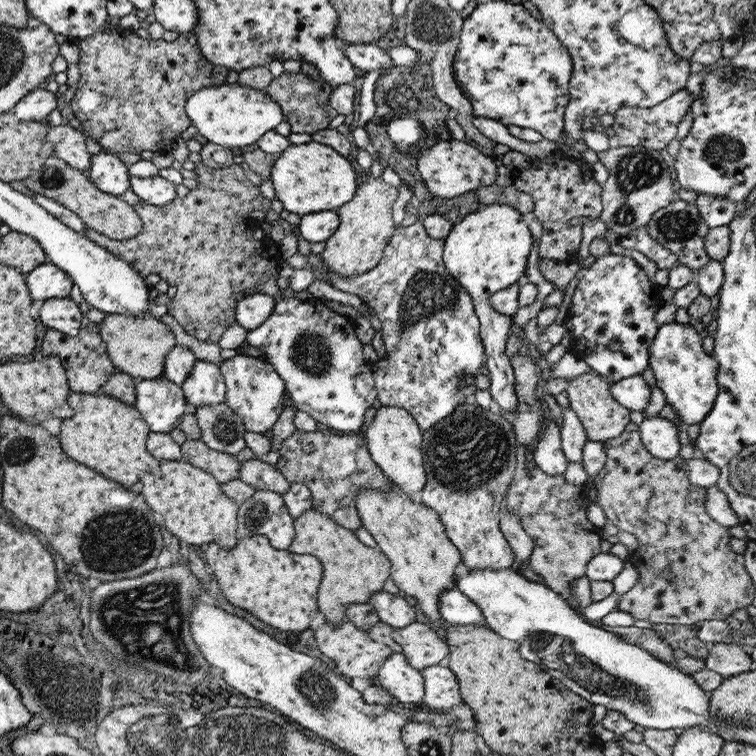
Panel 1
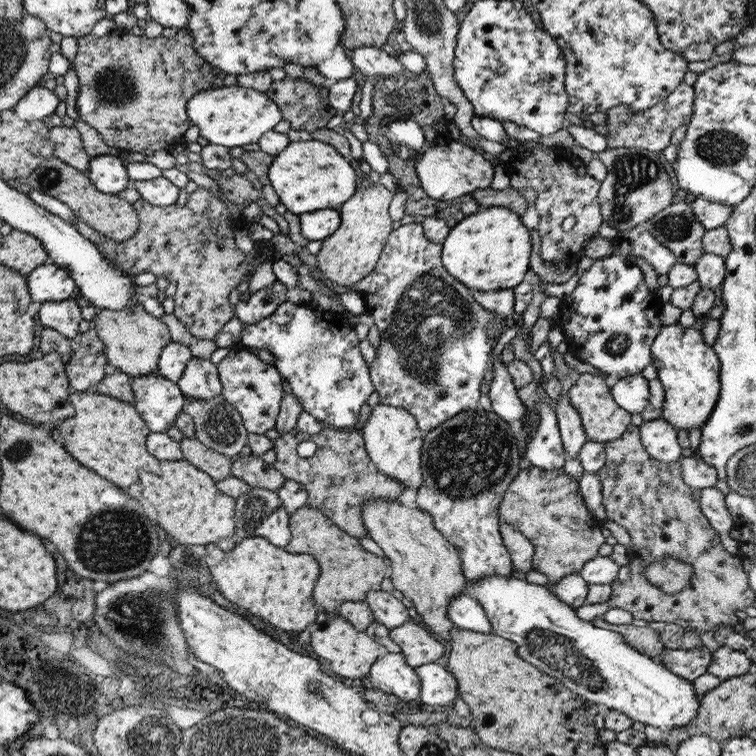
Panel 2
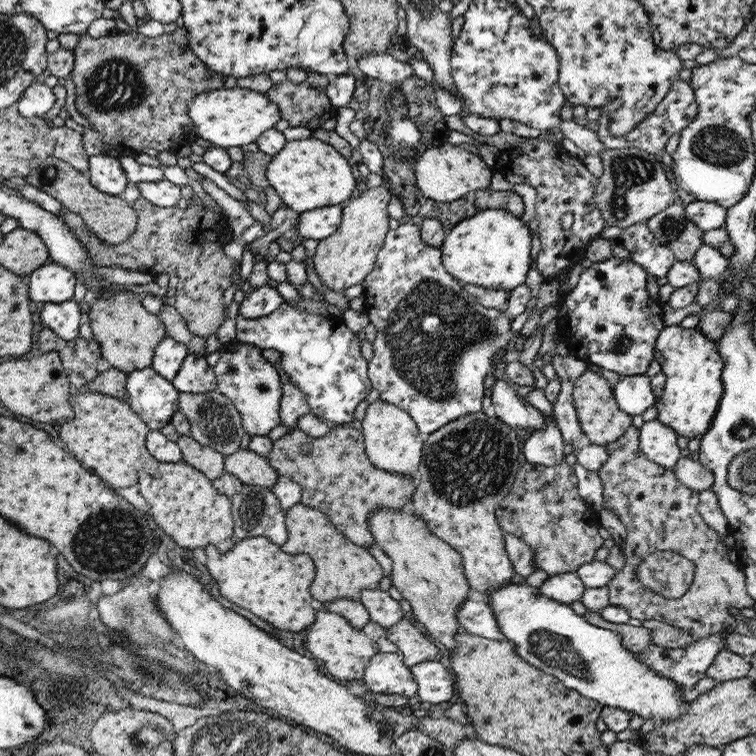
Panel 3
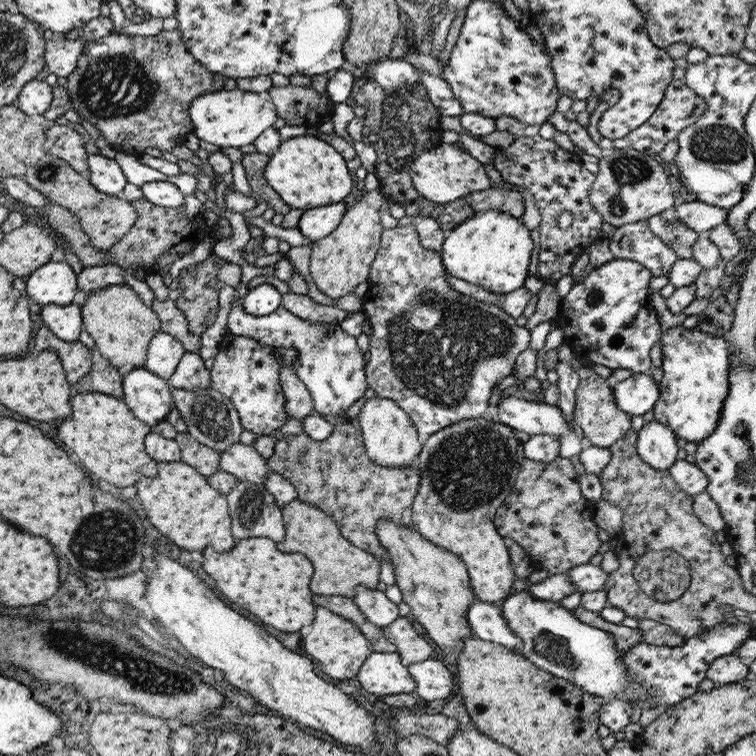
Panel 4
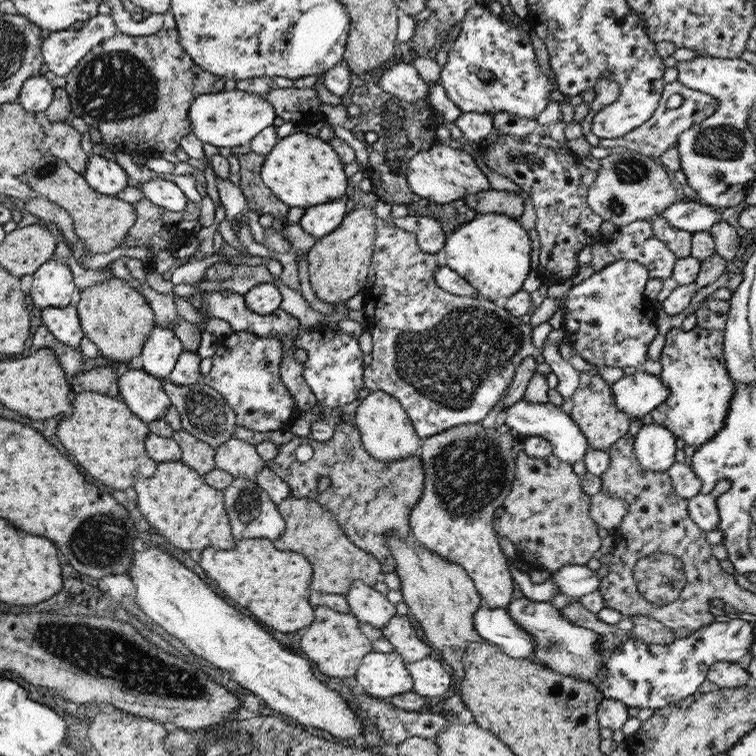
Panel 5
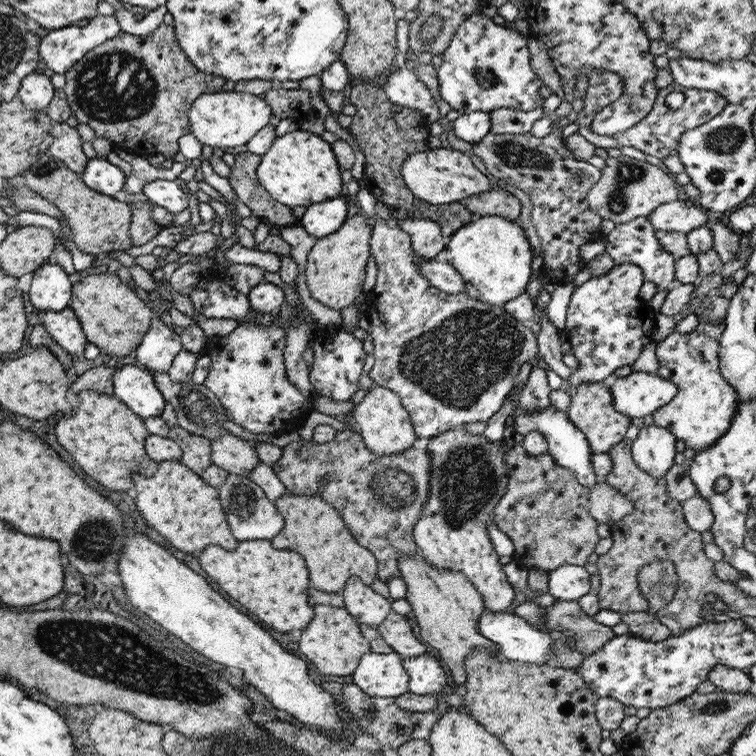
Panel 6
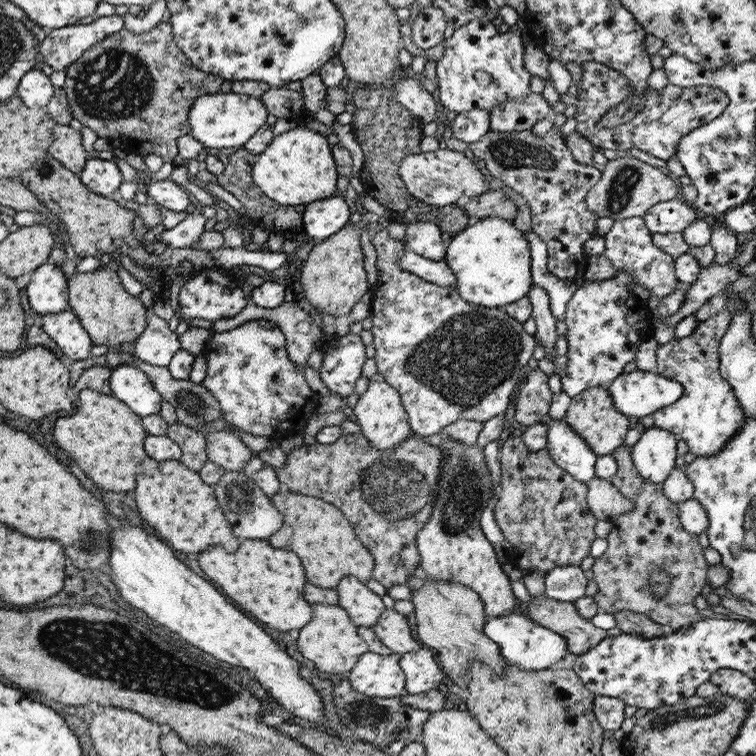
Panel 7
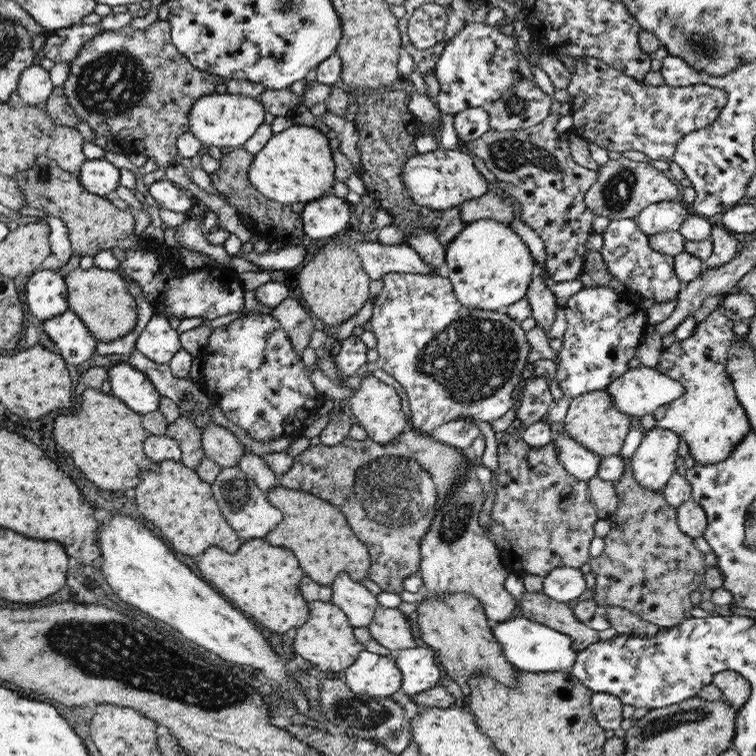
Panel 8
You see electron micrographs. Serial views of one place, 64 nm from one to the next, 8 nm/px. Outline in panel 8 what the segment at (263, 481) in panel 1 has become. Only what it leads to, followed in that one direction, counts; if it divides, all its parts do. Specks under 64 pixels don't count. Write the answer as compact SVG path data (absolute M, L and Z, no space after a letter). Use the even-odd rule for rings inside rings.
M214 423L201 431L200 441L204 456L220 467L235 467L247 451L233 433Z

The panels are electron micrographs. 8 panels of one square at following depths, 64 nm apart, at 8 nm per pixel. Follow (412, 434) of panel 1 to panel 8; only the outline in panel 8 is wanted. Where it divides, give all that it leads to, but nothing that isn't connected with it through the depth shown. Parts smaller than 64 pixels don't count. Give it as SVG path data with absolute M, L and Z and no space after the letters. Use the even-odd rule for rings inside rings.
M365 375L360 380L355 393L348 398L349 405L346 411L353 417L353 421L365 430L367 438L380 445L387 444L409 427L401 411L399 396L395 393L395 389L372 375Z

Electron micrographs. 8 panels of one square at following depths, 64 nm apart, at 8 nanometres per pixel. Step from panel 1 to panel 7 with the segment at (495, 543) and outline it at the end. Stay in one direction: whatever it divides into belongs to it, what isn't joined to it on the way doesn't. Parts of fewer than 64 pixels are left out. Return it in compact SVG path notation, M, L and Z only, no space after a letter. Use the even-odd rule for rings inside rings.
M446 436L431 439L443 455L431 512L414 540L418 550L418 567L427 580L449 580L473 590L484 606L485 617L496 617L512 612L517 603L511 592L507 575L495 559L493 547L479 528L483 508L494 492L491 474L483 460L483 447L477 443L462 445Z

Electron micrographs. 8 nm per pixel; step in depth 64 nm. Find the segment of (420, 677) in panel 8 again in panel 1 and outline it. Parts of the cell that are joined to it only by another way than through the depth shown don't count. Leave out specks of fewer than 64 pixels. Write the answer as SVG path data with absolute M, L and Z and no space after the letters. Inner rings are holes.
M444 663L426 666L419 670L423 677L422 707L437 712L447 712L462 703L455 675Z

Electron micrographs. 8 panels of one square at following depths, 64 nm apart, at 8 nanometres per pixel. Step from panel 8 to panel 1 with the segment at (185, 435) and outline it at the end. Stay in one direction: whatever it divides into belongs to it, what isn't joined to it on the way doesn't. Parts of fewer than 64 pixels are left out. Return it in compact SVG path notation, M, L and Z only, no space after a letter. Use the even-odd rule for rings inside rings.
M187 438L180 444L180 451L181 460L208 472L220 484L238 478L240 464L234 455L217 452L200 440Z

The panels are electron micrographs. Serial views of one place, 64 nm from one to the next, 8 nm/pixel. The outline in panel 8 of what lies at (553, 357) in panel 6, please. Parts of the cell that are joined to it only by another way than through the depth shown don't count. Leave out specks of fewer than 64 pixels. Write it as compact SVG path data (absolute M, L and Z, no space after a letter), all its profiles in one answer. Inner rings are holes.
M534 266L524 297L529 303L531 318L535 320L535 324L543 330L544 334L551 338L548 330L551 328L554 319L556 304L553 293L545 286L544 276L546 274L544 266Z

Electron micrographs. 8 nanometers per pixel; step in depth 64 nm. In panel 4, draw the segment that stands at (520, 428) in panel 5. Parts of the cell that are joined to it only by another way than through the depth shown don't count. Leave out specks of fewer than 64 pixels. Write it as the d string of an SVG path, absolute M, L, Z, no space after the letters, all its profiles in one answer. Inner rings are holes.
M516 394L499 399L496 404L496 412L500 422L515 430L521 438L538 434L555 435L558 438L558 456L561 458L568 459L571 456L577 456L582 451L579 445L579 437L572 431L573 423L566 422L566 418L563 418L556 405L541 403L535 406L533 402L527 401Z

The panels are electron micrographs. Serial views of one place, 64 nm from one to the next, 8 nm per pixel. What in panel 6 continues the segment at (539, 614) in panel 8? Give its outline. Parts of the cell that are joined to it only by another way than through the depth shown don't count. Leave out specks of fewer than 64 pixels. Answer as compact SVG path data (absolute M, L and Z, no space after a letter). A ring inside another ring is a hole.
M555 601L553 605L543 608L545 626L569 636L574 642L574 649L583 655L599 650L616 636L612 628L601 626L593 617L587 616L576 601Z

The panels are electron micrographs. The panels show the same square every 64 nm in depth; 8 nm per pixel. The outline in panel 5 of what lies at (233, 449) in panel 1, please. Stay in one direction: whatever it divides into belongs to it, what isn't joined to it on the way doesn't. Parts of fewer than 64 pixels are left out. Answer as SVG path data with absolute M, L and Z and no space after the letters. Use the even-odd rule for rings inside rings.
M166 378L160 379L165 394L169 397L172 407L178 412L182 429L201 442L206 442L214 449L226 440L233 438L236 420L235 413L230 410L225 399L210 386L199 382L187 386L177 386Z

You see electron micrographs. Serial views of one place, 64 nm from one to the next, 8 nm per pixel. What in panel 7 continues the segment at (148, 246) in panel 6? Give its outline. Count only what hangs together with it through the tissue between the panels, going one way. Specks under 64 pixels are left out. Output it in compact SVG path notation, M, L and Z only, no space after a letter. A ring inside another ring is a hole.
M191 203L187 205L184 220L181 220L174 228L164 229L156 242L173 248L194 248L194 244L199 240L199 236L204 232L206 218L203 217L197 208Z

